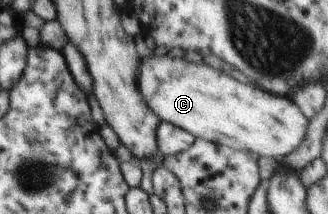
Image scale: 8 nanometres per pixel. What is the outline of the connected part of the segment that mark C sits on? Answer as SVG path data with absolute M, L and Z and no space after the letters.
M148 56L138 69L138 88L151 111L195 139L248 151L275 160L294 152L306 138L310 120L290 100L253 86L245 79L231 78L219 69L194 64L183 58Z

